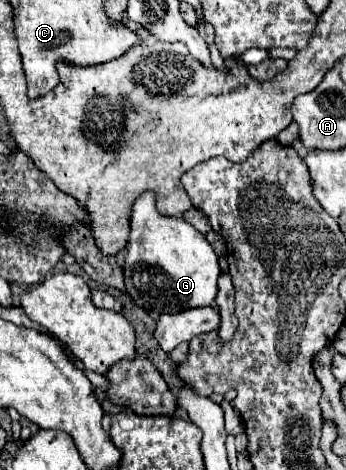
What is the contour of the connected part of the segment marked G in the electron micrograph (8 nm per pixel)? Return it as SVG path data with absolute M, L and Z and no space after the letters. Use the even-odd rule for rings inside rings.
M146 191L140 199L136 199L132 209L124 275L128 295L136 301L136 305L146 311L178 313L214 303L220 267L206 237L182 217L160 215L154 207L154 193Z

